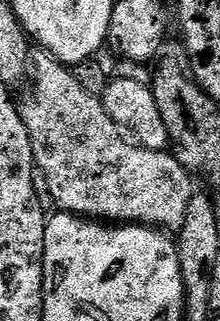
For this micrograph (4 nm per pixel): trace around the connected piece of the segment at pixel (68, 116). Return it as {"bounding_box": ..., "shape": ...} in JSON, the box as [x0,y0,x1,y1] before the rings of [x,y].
{"bounding_box":[20,53,196,229],"shape":[[[49,53],[41,54],[35,54],[32,59],[34,99],[21,104],[20,110],[30,134],[34,162],[41,174],[42,171],[46,174],[46,187],[51,197],[62,206],[59,208],[79,217],[101,217],[106,221],[121,221],[126,225],[153,225],[158,229],[181,228],[188,213],[188,205],[196,193],[196,187],[190,184],[191,172],[171,152],[169,155],[169,150],[147,147],[131,138],[103,107],[101,98],[89,95],[79,85],[67,64]]]}

